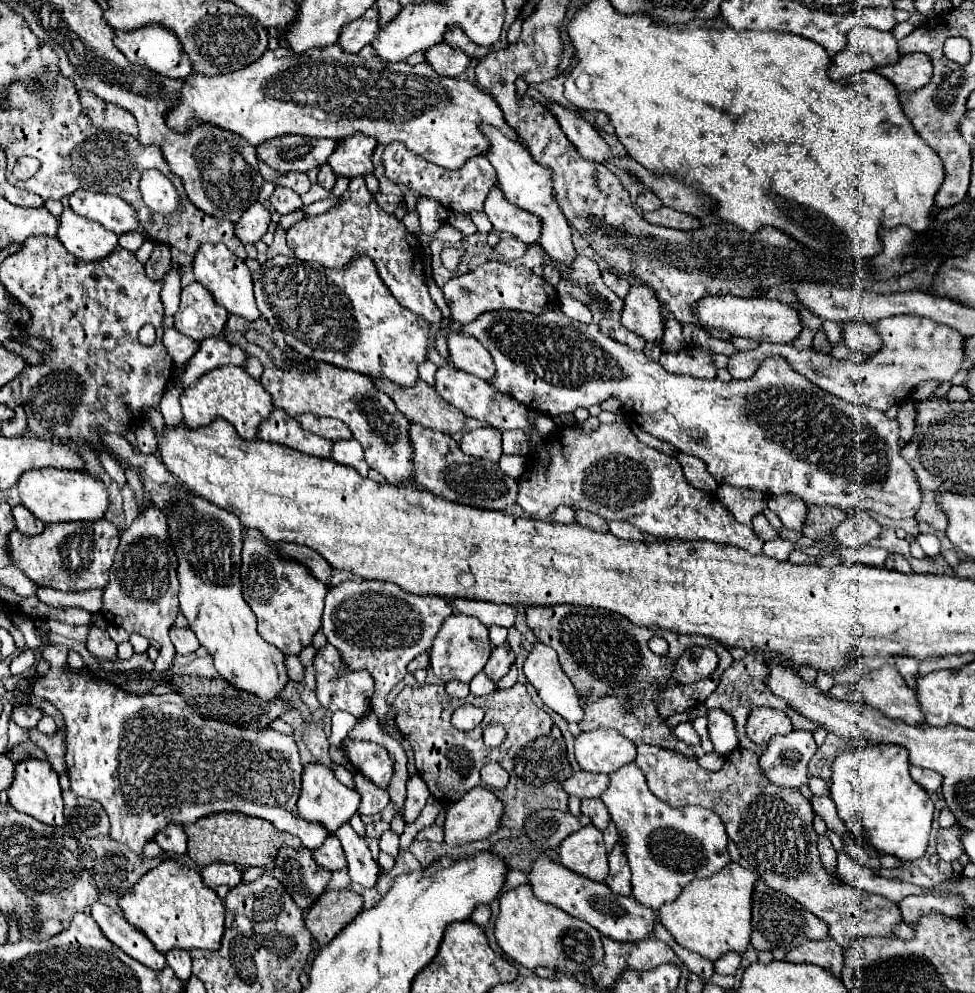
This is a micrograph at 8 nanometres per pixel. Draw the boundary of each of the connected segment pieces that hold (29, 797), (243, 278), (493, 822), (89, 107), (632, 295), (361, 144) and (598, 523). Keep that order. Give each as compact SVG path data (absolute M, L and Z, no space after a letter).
M24 759L16 763L14 767L14 781L8 789L8 799L14 809L32 815L34 819L46 823L46 825L64 825L64 801L62 801L62 791L58 783L58 775L52 769L48 761L42 759Z
M206 243L198 249L194 257L194 275L196 275L196 281L202 283L214 295L216 303L224 307L228 313L244 317L246 321L256 321L260 317L254 301L254 293L252 293L252 273L244 265L244 261L234 257L234 253L224 243L216 243L216 245Z
M474 787L446 809L444 841L454 847L488 839L500 827L500 817L502 801L492 791Z
M86 89L78 91L78 97L80 97L82 113L90 117L94 127L116 129L116 131L128 133L132 137L138 137L138 125L134 121L134 115L126 113L126 109L102 101L100 97L96 97L94 93L90 93Z
M634 283L624 299L622 325L642 335L646 341L662 341L664 321L660 315L660 303L656 293L646 283Z
M352 135L342 141L338 141L338 149L330 155L328 165L336 175L342 177L358 177L372 173L372 151L378 143L372 137L366 135Z
M578 509L578 511L576 511L576 521L582 523L582 527L596 529L598 533L608 533L608 523L606 523L602 517L592 515L590 511L582 511L582 509Z

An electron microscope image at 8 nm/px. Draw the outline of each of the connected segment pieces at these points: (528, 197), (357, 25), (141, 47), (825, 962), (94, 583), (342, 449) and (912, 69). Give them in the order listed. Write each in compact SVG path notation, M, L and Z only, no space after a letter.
M482 125L484 135L490 139L490 149L486 153L486 157L490 159L490 163L496 169L498 175L498 185L502 189L502 193L506 195L506 199L534 215L538 215L542 219L542 237L540 237L540 245L544 247L544 251L552 257L554 263L560 265L572 265L576 251L572 245L572 229L568 227L568 221L554 197L554 181L552 181L552 171L540 163L536 163L532 159L530 153L526 153L526 147L518 141L510 141L508 137L504 137L498 129L490 127L490 125Z
M370 7L362 17L354 19L354 23L344 25L338 35L338 45L346 53L358 53L364 45L368 45L378 33L378 9Z
M144 25L134 31L116 31L114 29L114 45L128 57L130 63L142 65L142 67L152 69L170 79L184 79L194 71L190 65L190 57L186 57L178 37L172 31L164 29L162 25Z
M826 937L822 941L806 941L804 945L792 949L784 957L790 963L814 963L830 971L832 975L840 977L844 957L842 957L842 947L836 945L832 937Z
M84 521L74 525L46 525L44 533L28 537L20 531L10 533L10 557L14 565L34 583L60 591L104 589L108 569L118 549L118 529L112 521Z
M356 439L334 441L334 447L332 447L332 455L330 455L330 459L336 461L336 463L342 463L342 465L354 467L362 477L366 477L368 471L370 471L368 463L364 461L362 445L360 445Z
M912 53L904 55L896 65L876 67L874 71L892 81L898 91L916 91L930 81L932 61L924 53Z

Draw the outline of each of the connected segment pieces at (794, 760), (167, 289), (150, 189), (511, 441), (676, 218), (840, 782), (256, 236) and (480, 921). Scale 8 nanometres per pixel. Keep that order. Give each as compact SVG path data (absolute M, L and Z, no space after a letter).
M810 731L776 735L760 757L760 767L772 783L800 789L808 783L808 761L814 753L816 743Z
M172 267L170 273L164 277L162 287L162 303L164 303L165 316L174 316L178 305L180 305L180 273L178 267Z
M156 169L144 171L140 179L140 191L144 197L144 203L160 215L170 215L182 209L182 203L178 199L178 193L174 185L168 181L166 175L158 173Z
M507 430L502 434L502 448L505 454L526 455L530 439L522 430Z
M660 207L652 213L644 213L644 219L654 223L654 225L674 227L674 229L682 229L682 231L692 231L692 229L698 229L702 225L700 219L696 219L688 213L680 213L676 209L670 209L670 207Z
M868 745L866 749L846 749L834 759L830 797L836 803L838 817L854 833L854 837L866 839L856 841L858 847L872 847L878 855L892 855L900 861L916 861L918 857L922 857L922 853L926 853L934 803L930 801L928 793L910 777L908 769L908 753L898 745Z
M258 201L246 209L242 219L236 223L236 235L242 243L256 243L264 237L270 225L270 211Z
M478 905L478 907L472 911L472 915L470 915L470 921L474 921L476 925L486 925L488 919L490 919L490 909L488 909L488 905Z

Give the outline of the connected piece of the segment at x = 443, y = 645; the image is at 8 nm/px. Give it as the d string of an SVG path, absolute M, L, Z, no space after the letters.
M450 615L440 625L438 633L434 635L432 649L430 649L430 667L438 679L444 683L456 679L462 683L470 683L470 679L482 671L490 657L492 645L488 641L488 629L476 617L466 615Z

